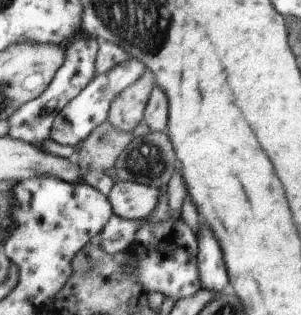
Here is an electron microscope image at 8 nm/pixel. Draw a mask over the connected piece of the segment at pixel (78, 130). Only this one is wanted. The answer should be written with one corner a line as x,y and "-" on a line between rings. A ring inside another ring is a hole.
128,58
119,66
113,66
108,73
94,76
89,84
75,98
72,98
64,108
57,113
52,122
51,132
48,138
53,142
63,145
75,145
84,141
92,133
92,130
107,120
108,109
111,108
112,100
117,94
123,92
128,86
137,80
145,72
145,64
137,58

